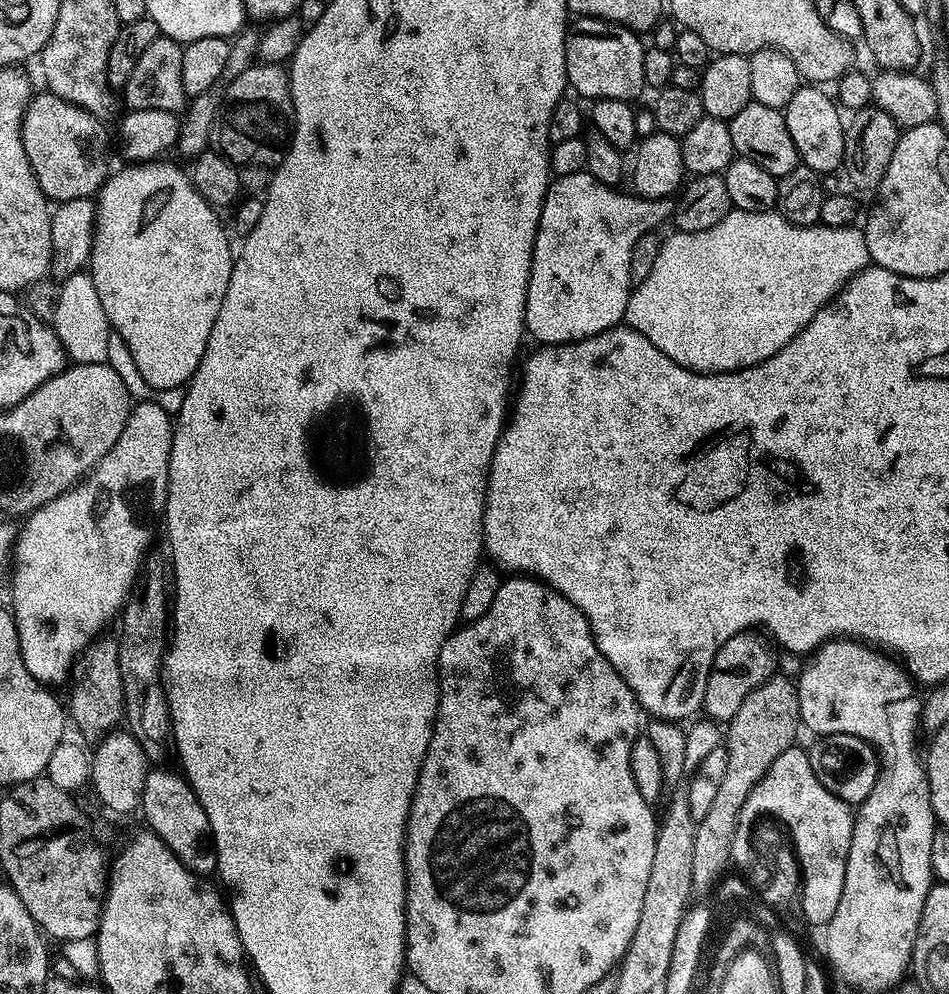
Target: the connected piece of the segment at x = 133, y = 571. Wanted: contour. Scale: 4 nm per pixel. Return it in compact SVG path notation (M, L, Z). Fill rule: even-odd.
M143 402L137 403L133 407L132 415L128 417L118 442L114 442L114 446L110 446L110 450L97 462L95 468L79 484L73 484L72 487L65 490L62 494L58 494L53 500L47 501L40 508L29 512L24 520L26 521L25 524L19 525L18 531L15 533L14 543L16 569L13 570L12 568L10 572L10 581L12 580L12 604L10 603L10 611L16 621L18 638L20 639L20 653L26 662L26 670L30 670L30 674L34 674L34 678L39 680L41 684L56 686L52 684L66 679L68 671L70 671L70 676L81 653L101 635L99 632L111 620L113 623L119 617L124 607L124 601L127 600L129 592L132 591L137 583L138 577L142 572L140 563L143 562L144 555L147 554L148 547L152 544L152 511L155 508L157 511L158 506L164 505L168 500L168 471L170 470L173 427L173 417L166 410L162 410L162 406L154 406L153 404L145 404Z

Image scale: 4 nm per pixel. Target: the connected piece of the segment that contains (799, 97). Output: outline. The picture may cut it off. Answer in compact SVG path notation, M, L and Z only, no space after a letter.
M800 86L782 111L786 118L786 130L790 132L790 138L794 138L794 146L800 155L800 164L812 172L836 172L844 160L842 112L837 101L820 88L823 87Z

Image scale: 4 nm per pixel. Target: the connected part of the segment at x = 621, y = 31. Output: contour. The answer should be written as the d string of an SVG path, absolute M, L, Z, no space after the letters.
M585 19L580 29L569 31L564 49L566 50L566 74L571 91L576 91L577 97L585 96L588 102L597 100L626 100L635 101L635 96L640 91L645 91L646 85L643 78L643 56L646 49L645 42L640 40L637 33L620 24L610 24L603 20Z

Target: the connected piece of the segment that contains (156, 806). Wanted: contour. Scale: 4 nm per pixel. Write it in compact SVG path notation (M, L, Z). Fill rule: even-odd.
M149 771L148 775L144 777L144 789L140 795L139 811L144 812L144 820L148 823L145 825L155 836L162 838L162 842L174 853L178 862L182 862L201 878L207 877L207 872L210 874L216 872L216 849L212 838L212 827L206 818L206 810L202 810L202 802L198 802L196 791L183 775L177 774L175 776L172 772Z

